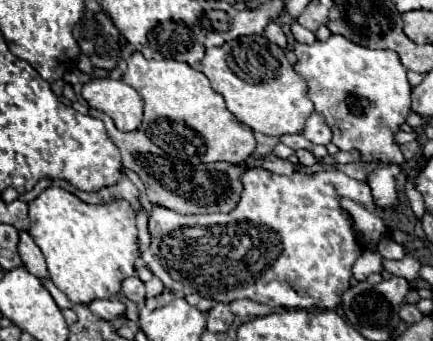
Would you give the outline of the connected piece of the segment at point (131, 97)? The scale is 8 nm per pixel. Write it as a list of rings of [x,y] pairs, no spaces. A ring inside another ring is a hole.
[[[100,78],[82,86],[82,98],[104,114],[108,114],[120,132],[138,130],[142,122],[144,102],[140,94],[122,80]]]

